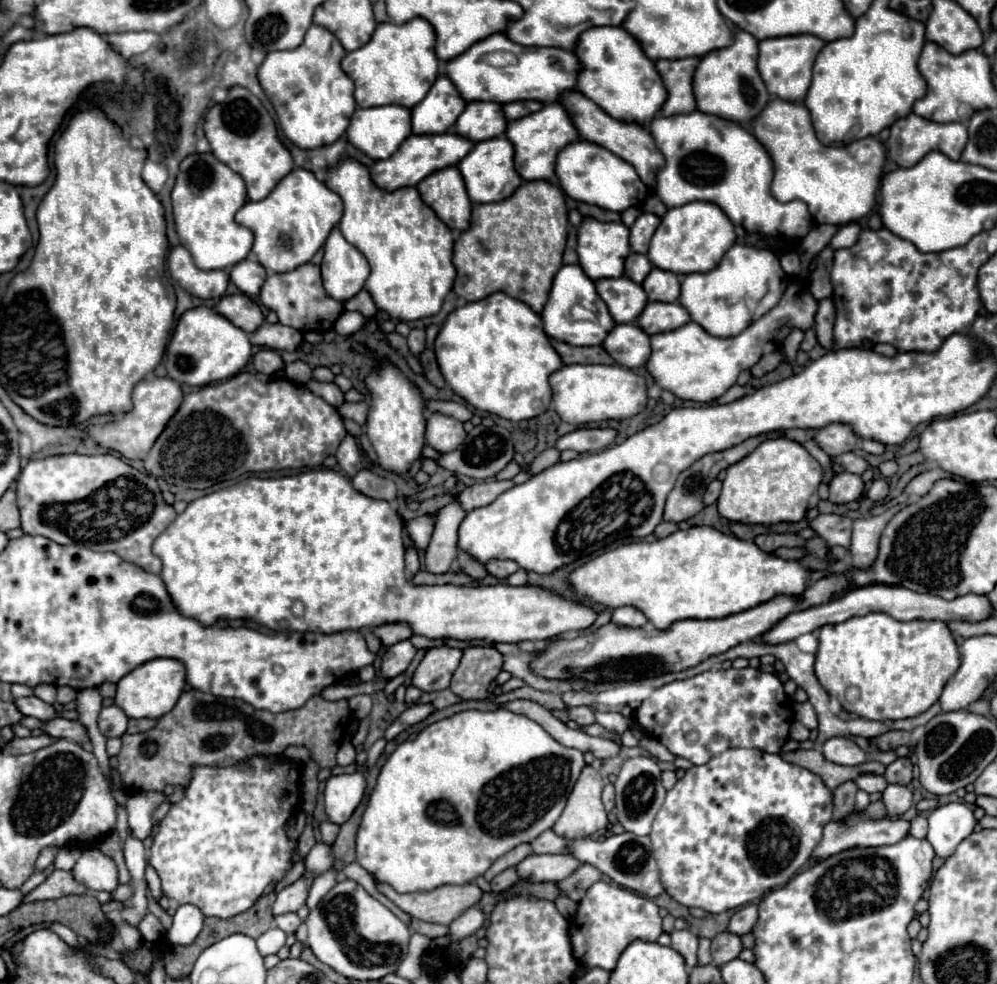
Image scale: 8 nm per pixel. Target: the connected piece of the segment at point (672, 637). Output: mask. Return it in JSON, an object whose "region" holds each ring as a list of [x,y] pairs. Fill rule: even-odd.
{"region":[[[828,577],[810,585],[802,599],[778,595],[772,601],[766,601],[754,609],[724,617],[724,619],[682,619],[674,621],[668,629],[656,629],[652,625],[646,627],[622,627],[618,623],[606,623],[600,629],[588,635],[560,635],[548,641],[548,645],[538,653],[538,657],[530,663],[530,671],[542,679],[584,679],[590,683],[616,683],[616,681],[638,681],[652,679],[664,673],[686,671],[696,667],[704,659],[724,653],[738,643],[752,641],[764,635],[782,615],[790,611],[806,609],[810,605],[820,605],[832,595],[846,589],[844,577]]]}

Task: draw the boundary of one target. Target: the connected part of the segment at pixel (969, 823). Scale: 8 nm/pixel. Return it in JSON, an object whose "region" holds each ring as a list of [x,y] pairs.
{"region":[[[948,803],[936,807],[928,815],[928,823],[930,827],[926,839],[934,847],[936,857],[948,859],[956,851],[960,841],[972,833],[976,819],[964,803]]]}

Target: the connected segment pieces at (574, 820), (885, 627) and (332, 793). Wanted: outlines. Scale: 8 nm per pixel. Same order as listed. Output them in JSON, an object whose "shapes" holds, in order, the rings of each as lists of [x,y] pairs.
{"shapes":[[[[586,765],[568,797],[568,803],[560,819],[552,827],[554,833],[572,841],[590,837],[592,833],[606,829],[608,817],[600,801],[602,789],[604,789],[602,775],[594,767]]],[[[870,613],[854,617],[844,623],[826,625],[820,629],[820,645],[816,653],[816,677],[820,685],[840,701],[840,705],[862,719],[886,721],[886,719],[908,719],[924,713],[932,707],[946,681],[960,667],[958,647],[944,621],[896,621],[886,613]]],[[[362,771],[330,777],[324,789],[324,803],[330,821],[338,825],[346,823],[346,819],[350,819],[354,809],[360,805],[364,789],[366,789],[366,777]]]]}

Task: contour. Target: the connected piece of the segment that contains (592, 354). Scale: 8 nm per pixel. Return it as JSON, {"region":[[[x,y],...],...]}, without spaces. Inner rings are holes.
{"region":[[[552,339],[550,343],[564,363],[606,363],[606,365],[614,363],[614,359],[602,347],[574,347],[558,339]]]}

